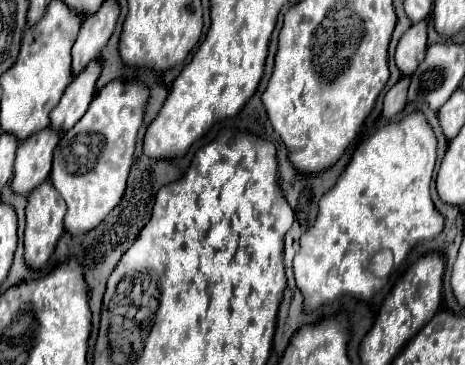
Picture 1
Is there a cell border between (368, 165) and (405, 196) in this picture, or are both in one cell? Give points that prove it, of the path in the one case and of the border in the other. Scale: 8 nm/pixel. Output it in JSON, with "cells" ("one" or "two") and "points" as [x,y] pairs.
{"cells":"one","points":[[393,183],[400,200]]}

